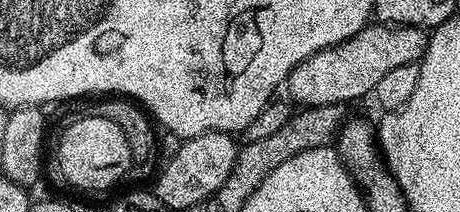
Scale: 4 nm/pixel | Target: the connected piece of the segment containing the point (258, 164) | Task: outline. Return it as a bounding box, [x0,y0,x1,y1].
[232,104,346,190]

